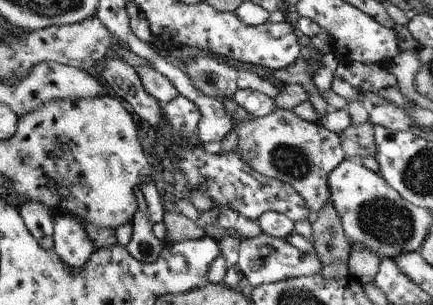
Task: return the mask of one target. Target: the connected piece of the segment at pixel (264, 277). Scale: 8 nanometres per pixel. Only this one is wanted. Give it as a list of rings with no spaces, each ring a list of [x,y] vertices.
[[[263,232],[253,239],[242,239],[240,241],[237,263],[240,273],[246,277],[253,287],[296,277],[321,274],[321,269],[323,269],[316,252],[303,253],[286,239],[277,239]]]

